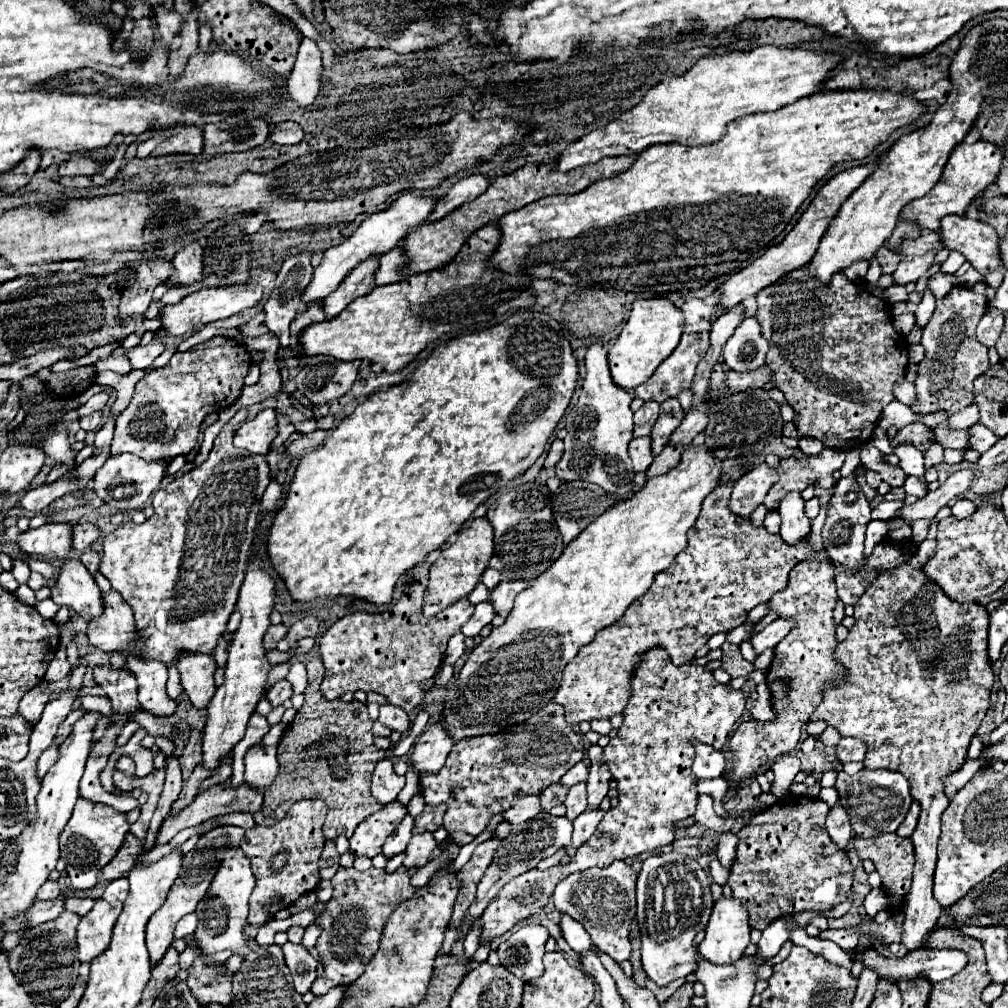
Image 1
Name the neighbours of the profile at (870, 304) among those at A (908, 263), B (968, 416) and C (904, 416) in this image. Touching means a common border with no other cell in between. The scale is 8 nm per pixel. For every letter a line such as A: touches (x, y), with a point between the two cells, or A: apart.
A: apart
B: apart
C: touches (882, 410)

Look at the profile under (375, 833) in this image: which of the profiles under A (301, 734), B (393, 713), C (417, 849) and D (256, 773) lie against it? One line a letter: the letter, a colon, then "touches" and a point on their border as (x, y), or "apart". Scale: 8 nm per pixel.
A: touches (364, 819)
B: apart
C: apart
D: apart

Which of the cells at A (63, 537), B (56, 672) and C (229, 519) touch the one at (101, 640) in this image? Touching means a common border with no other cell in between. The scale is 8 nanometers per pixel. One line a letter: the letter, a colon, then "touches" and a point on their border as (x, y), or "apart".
A: apart
B: apart
C: touches (134, 622)

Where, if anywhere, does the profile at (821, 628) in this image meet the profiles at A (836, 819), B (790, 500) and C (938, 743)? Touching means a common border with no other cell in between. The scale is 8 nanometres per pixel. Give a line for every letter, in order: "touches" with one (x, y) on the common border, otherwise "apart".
A: apart
B: touches (809, 528)
C: touches (830, 682)

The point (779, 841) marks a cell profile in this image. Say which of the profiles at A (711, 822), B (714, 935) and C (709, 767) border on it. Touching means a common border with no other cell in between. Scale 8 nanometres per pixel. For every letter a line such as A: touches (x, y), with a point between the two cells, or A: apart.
A: apart
B: touches (746, 909)
C: apart

